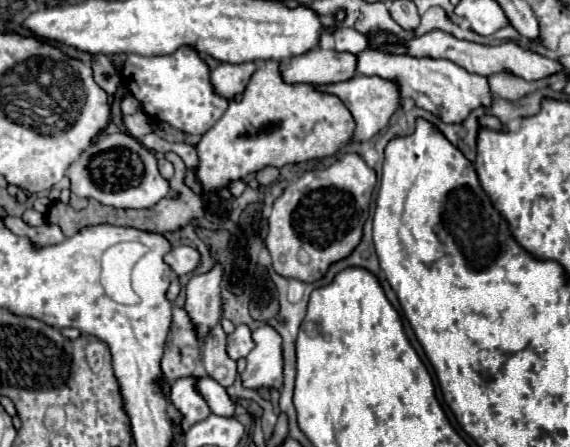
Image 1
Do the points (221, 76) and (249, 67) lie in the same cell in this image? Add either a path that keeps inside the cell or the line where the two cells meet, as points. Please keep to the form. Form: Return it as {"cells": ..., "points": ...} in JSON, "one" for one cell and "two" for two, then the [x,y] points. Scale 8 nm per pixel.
{"cells":"one","points":[[234,69]]}

